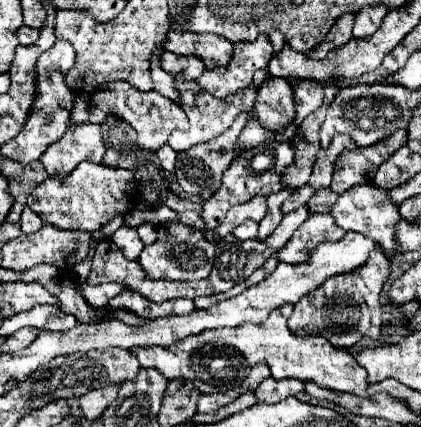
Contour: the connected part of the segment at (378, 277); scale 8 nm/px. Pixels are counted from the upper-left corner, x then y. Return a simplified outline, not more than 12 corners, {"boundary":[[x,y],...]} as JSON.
{"boundary":[[379,250],[295,304],[293,334],[335,348],[381,334]]}

